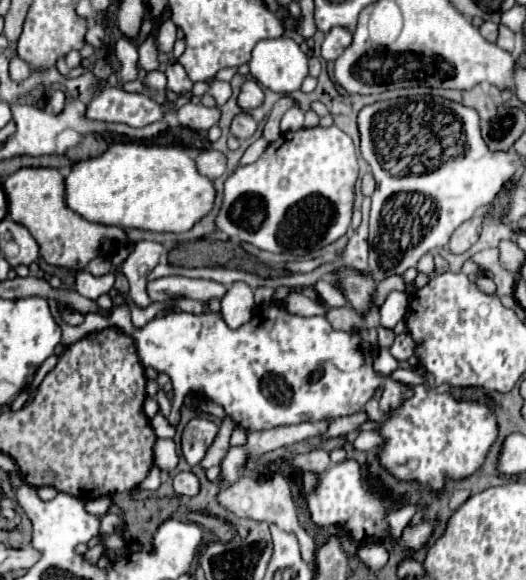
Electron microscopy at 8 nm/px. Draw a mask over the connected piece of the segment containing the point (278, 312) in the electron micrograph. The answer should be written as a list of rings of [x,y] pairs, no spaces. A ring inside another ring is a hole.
[[[48,299],[48,304],[61,327],[62,344],[68,346],[89,333],[116,326],[136,340],[142,366],[152,366],[172,378],[172,408],[180,408],[186,394],[194,390],[204,392],[208,400],[218,402],[246,432],[302,422],[324,422],[362,412],[374,392],[386,384],[388,406],[402,398],[404,384],[374,370],[376,348],[368,344],[366,354],[364,340],[358,332],[334,330],[324,316],[304,318],[290,314],[284,306],[270,304],[258,308],[252,320],[238,330],[230,330],[216,312],[200,316],[170,312],[150,320],[144,328],[134,328],[130,308],[124,302],[112,308],[109,318],[88,313],[81,325],[71,326],[62,320],[55,300]]]

